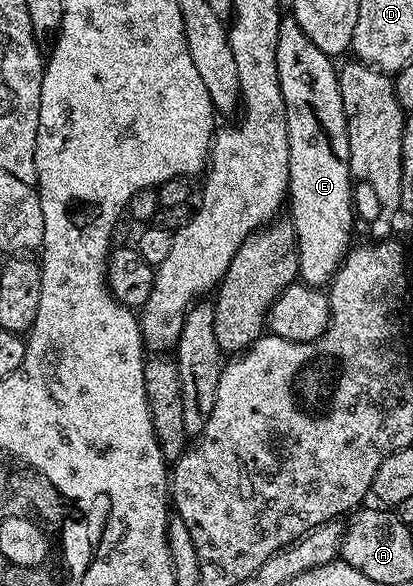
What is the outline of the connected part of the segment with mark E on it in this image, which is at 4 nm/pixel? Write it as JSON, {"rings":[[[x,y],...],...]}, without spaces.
{"rings":[[[282,18],[279,25],[279,45],[277,46],[277,64],[279,65],[279,85],[283,89],[283,105],[287,109],[287,141],[289,142],[289,194],[287,196],[287,207],[289,211],[288,218],[291,220],[295,229],[295,237],[297,238],[297,251],[299,253],[299,267],[297,273],[300,282],[306,283],[309,287],[318,289],[324,288],[333,282],[333,274],[339,270],[341,263],[345,260],[345,256],[351,250],[351,242],[349,238],[353,235],[353,187],[355,188],[355,180],[349,174],[349,134],[347,133],[347,117],[343,113],[343,97],[339,93],[339,81],[337,80],[339,71],[335,66],[334,60],[327,53],[323,53],[323,49],[319,49],[319,45],[315,45],[315,41],[311,41],[311,37],[307,37],[307,33],[303,33],[303,29],[299,29],[299,25],[293,18]]]}

